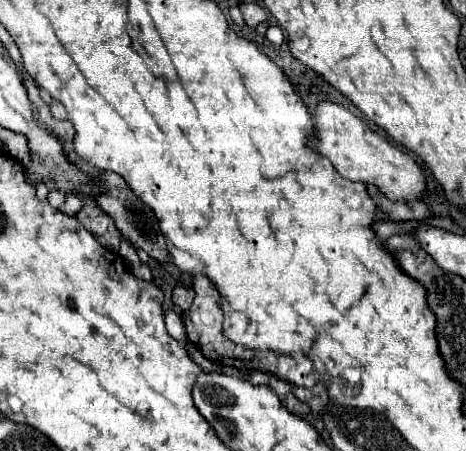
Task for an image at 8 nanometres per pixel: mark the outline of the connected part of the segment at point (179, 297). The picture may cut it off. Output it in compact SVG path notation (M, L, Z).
M179 285L179 289L173 291L173 301L175 301L175 305L179 305L185 311L185 307L189 307L189 303L193 301L193 291Z

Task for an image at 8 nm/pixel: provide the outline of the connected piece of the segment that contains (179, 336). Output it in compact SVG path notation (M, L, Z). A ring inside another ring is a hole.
M167 311L165 313L165 325L167 325L167 331L173 339L177 341L185 341L185 327L183 327L183 321L181 321L181 315L179 313L173 313L173 311Z

